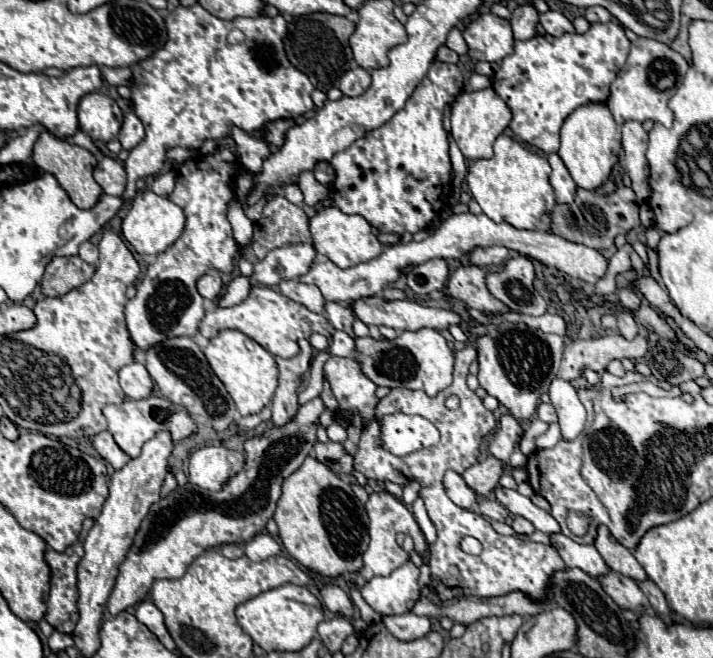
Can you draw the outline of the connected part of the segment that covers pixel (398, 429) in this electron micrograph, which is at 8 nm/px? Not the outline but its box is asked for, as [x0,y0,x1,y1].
[380,413,440,457]

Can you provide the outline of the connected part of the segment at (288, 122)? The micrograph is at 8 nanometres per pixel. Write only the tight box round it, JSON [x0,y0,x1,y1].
[262,119,294,147]

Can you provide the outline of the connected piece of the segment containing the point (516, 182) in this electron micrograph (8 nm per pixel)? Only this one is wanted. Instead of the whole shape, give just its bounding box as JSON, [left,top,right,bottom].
[468,135,556,229]

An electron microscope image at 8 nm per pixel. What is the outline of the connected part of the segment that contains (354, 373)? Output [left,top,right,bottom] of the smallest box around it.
[324,357,378,425]

